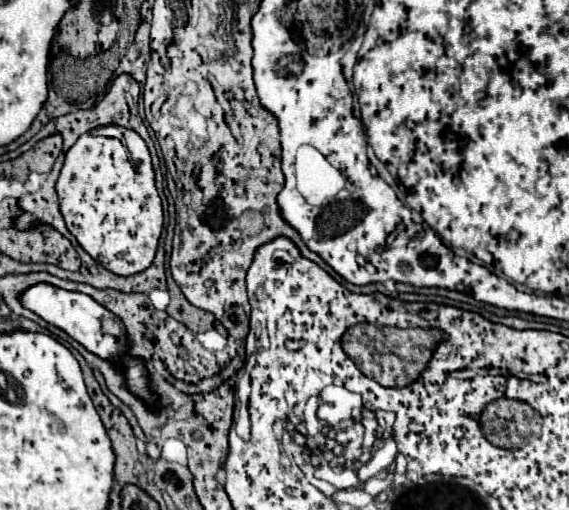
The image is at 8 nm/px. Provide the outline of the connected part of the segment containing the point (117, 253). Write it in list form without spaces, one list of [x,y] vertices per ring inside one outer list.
[[[118,125],[96,127],[84,133],[80,141],[72,145],[72,151],[66,153],[66,157],[72,159],[64,161],[56,191],[68,231],[78,239],[78,243],[88,255],[92,255],[116,275],[128,277],[148,269],[154,261],[154,253],[162,233],[162,199],[154,185],[152,161],[142,137],[136,131]]]

